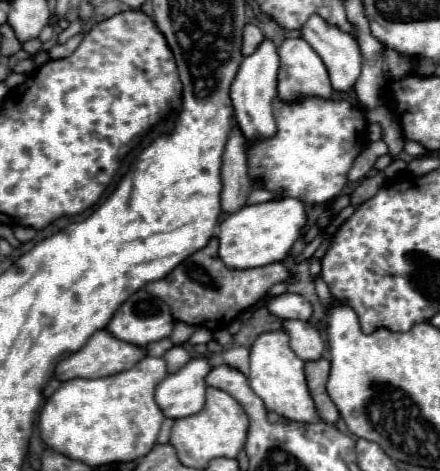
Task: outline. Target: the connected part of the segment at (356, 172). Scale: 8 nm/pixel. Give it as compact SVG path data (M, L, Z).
M373 141L373 143L369 143L369 145L357 155L357 159L353 161L353 167L349 169L347 179L349 179L351 183L353 183L353 181L361 181L361 179L373 169L375 159L381 157L381 155L385 155L385 153L389 153L389 147L387 147L385 141Z

